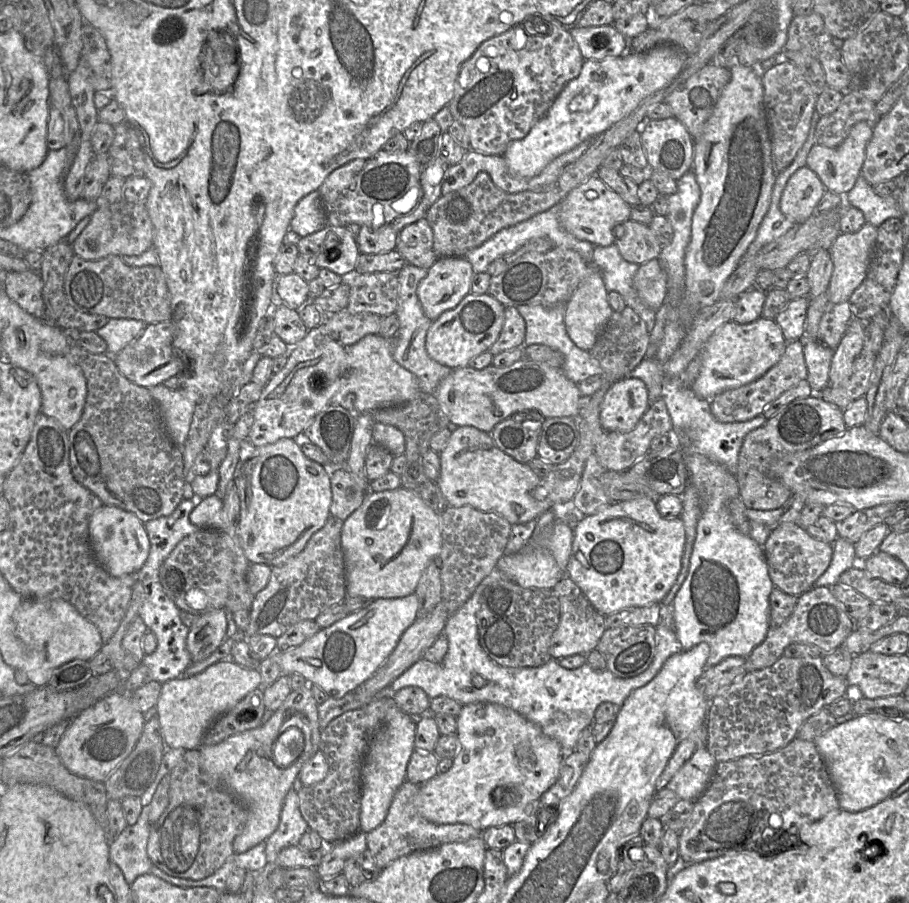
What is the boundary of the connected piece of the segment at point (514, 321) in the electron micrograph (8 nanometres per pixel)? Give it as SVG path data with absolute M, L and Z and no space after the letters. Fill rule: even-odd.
M507 306L504 309L504 323L501 333L489 352L494 356L505 350L524 346L526 323L515 306Z

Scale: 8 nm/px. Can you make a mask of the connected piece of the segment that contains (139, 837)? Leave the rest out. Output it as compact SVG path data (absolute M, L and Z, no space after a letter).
M150 804L143 806L142 811L135 824L126 828L109 844L110 861L115 863L122 871L126 882L131 885L134 880L142 875L150 873L154 865L147 854L147 843L151 824L149 822Z

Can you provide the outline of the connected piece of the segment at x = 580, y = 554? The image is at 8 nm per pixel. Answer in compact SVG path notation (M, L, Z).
M649 497L614 502L596 514L581 517L580 521L575 526L572 551L567 565L567 576L578 585L590 603L601 614L609 616L626 608L644 607L654 603L661 603L676 582L676 579L680 573L684 550L685 527L681 517L675 519L666 519L662 517L657 509L657 501Z

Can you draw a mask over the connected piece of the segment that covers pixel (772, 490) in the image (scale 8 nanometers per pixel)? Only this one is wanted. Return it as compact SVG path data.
M812 394L810 397L792 401L776 415L768 419L765 424L749 432L742 443L735 470L739 496L744 505L749 509L756 510L781 508L792 493L780 480L771 475L772 462L784 455L812 448L831 437L843 434L848 429L843 419L843 411L823 400L819 394Z

